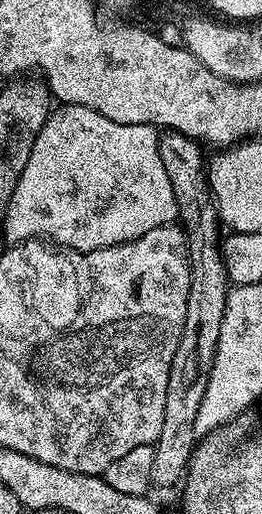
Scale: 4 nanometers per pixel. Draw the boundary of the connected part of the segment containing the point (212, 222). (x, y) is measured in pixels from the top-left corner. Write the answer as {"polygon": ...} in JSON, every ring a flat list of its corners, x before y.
{"polygon":[[164,131,159,138,161,166,165,166,165,174,169,174,169,186,173,186,173,198,178,223,187,235,187,254,191,257,189,266,189,302,185,302,185,330,181,330,181,342,177,342,177,354,173,354,173,366,169,370,169,387,165,390,165,418,161,421,161,434,155,439,153,450,153,467,151,482,157,489,171,488,184,479,187,466,197,443,195,427,197,426,197,409,201,406,201,398,205,396,205,386,209,386,209,374,213,370,213,362,217,354,217,338,221,338,221,322,225,318,225,306,229,281,223,249,221,247,221,221,215,209,215,200,211,196,211,187,207,185,204,149,200,141,190,140,185,134]]}

